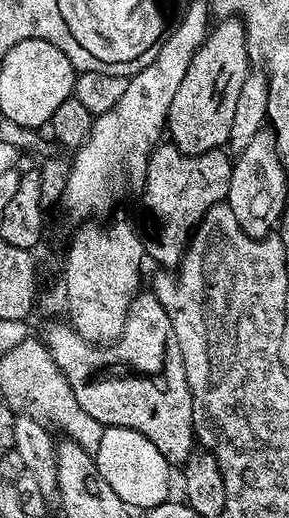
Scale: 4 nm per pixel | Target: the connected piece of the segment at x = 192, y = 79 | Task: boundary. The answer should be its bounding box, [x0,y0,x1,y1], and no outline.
[165,20,249,153]

